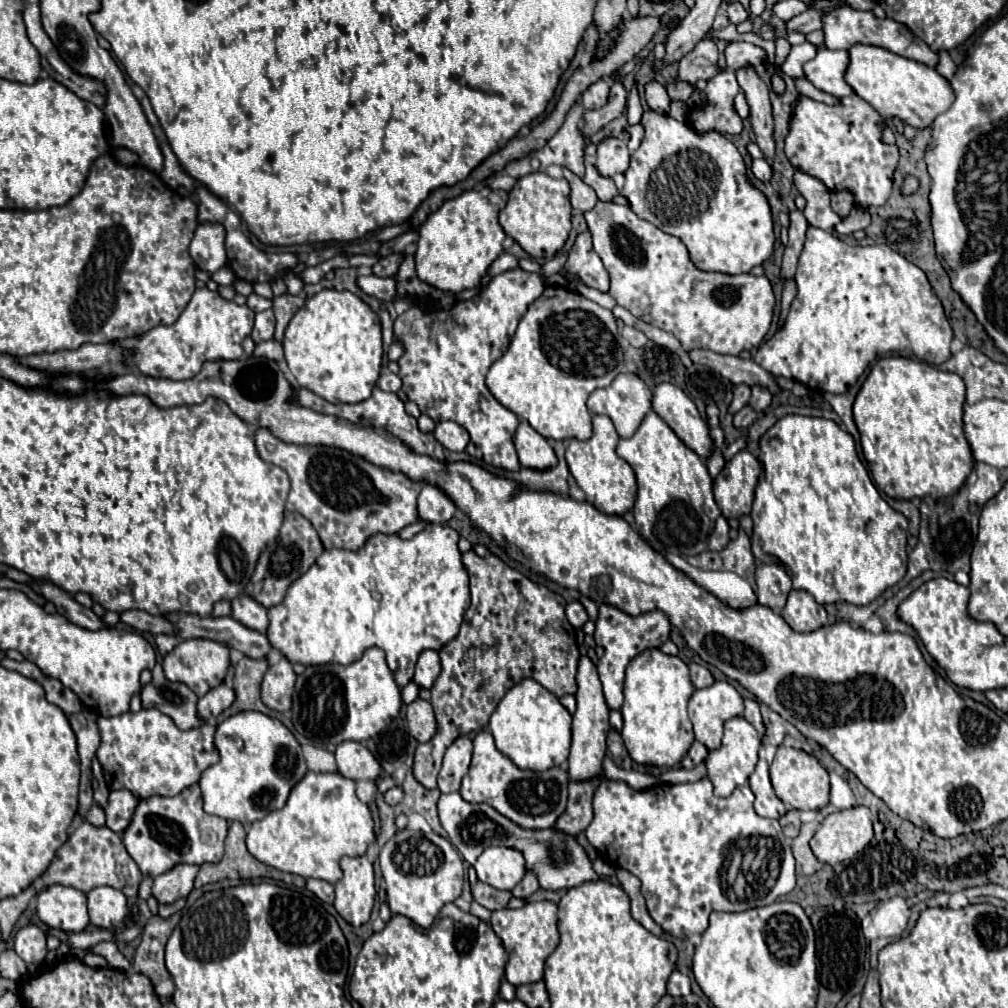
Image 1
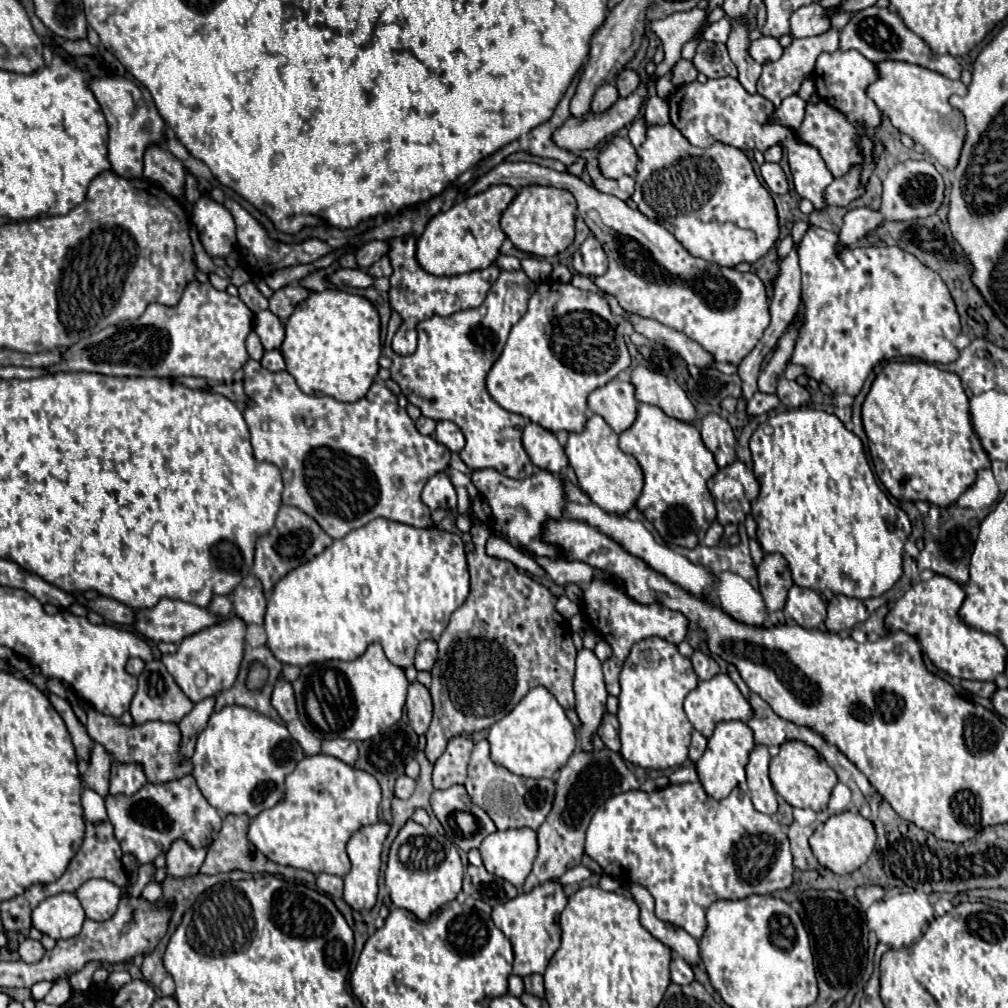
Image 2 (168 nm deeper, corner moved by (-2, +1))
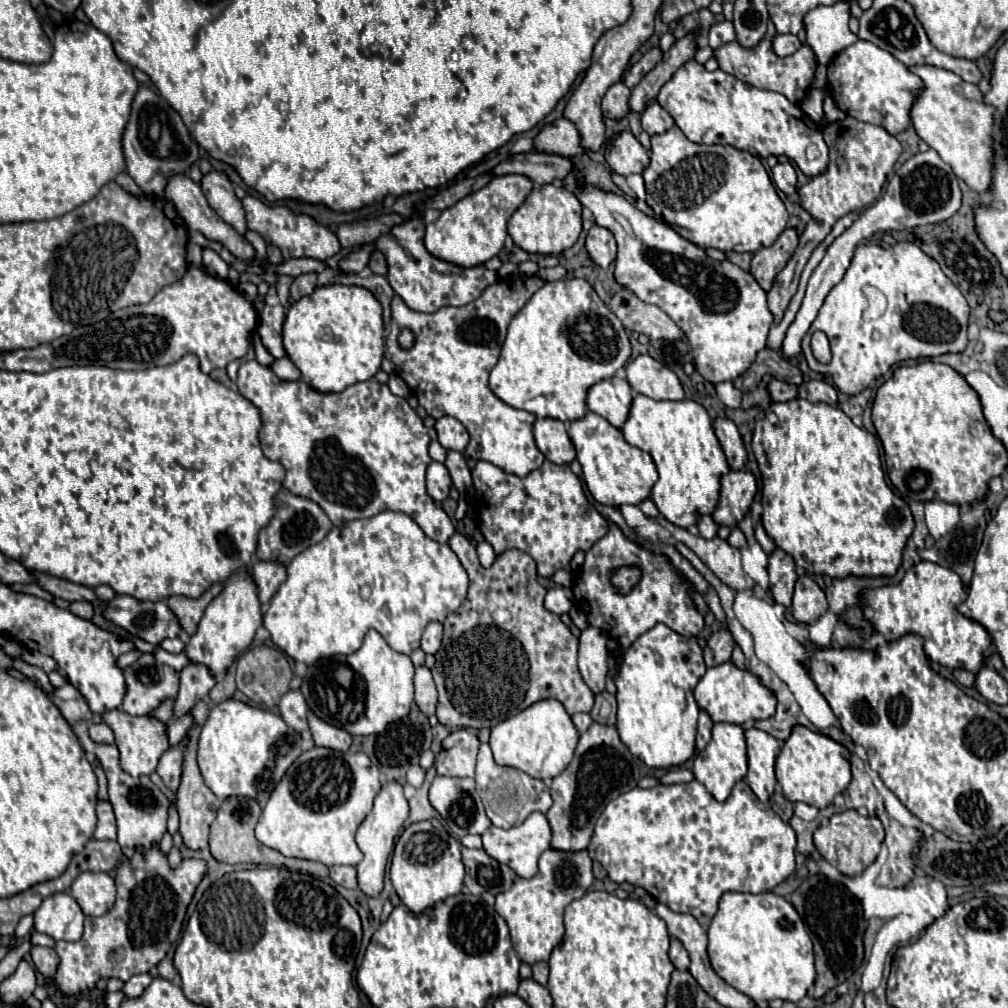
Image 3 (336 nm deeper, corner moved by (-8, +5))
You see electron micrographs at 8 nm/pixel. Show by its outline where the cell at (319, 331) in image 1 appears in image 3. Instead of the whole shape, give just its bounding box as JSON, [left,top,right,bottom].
[284,285,384,393]

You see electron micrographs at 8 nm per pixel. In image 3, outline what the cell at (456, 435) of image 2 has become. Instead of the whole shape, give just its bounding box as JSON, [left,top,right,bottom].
[434,417,470,451]

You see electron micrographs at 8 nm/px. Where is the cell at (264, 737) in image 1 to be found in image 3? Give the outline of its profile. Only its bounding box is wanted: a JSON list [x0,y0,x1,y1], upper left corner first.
[198,699,302,805]

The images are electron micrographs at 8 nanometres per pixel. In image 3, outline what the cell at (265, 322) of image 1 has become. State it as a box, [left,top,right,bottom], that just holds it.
[258,305,286,357]

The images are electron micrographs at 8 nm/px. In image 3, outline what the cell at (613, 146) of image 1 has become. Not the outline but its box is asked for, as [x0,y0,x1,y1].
[606,133,648,175]

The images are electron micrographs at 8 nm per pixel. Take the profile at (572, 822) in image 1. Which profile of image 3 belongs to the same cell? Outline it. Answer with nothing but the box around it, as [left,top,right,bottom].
[546,723,640,851]

